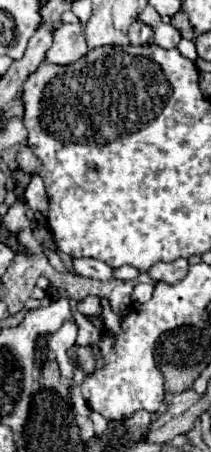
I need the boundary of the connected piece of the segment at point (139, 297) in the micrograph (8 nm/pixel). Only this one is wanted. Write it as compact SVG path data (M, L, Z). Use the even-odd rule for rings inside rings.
M136 283L134 285L134 291L132 291L132 301L134 303L146 303L150 297L152 297L152 293L154 293L154 285L152 283Z

